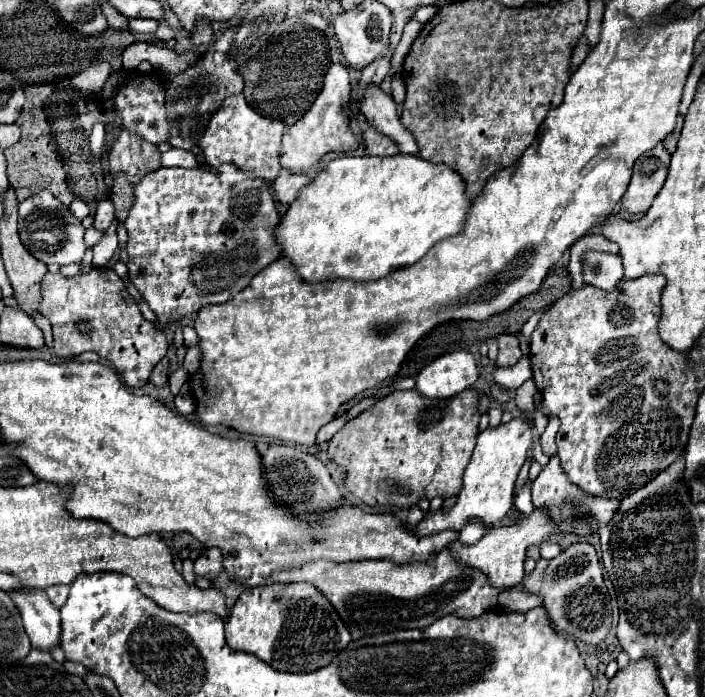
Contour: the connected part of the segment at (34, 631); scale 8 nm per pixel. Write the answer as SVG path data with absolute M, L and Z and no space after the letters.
M24 589L10 593L12 601L20 609L24 629L34 649L50 651L60 645L60 611L50 603L46 591Z

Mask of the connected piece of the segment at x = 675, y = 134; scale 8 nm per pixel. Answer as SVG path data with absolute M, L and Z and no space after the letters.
M680 115L680 117L677 117L677 123L676 127L674 127L674 131L672 131L664 141L662 141L662 143L664 143L664 147L666 147L666 151L668 151L670 155L676 151L676 143L678 143L678 137L680 137L680 131L682 131L683 123L684 117Z

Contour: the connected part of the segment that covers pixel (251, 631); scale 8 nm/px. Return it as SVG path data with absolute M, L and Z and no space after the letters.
M272 583L244 589L226 623L228 647L252 653L270 667L292 673L308 673L328 665L350 641L350 631L330 601L310 583Z

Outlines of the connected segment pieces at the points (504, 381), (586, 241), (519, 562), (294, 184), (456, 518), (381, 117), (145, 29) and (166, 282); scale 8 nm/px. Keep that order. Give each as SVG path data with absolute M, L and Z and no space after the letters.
M526 355L514 367L498 367L494 371L494 381L504 389L518 389L530 377L532 369L530 369L530 359Z
M584 235L580 241L576 241L572 245L572 259L570 259L570 265L568 265L568 271L570 271L570 277L572 277L572 289L578 289L580 283L576 281L576 265L580 265L580 257L582 253L586 251L606 251L606 253L618 253L618 245L604 239L602 235Z
M534 509L532 515L524 517L520 523L510 525L510 527L494 527L488 529L488 533L476 543L476 545L464 545L462 541L452 541L452 545L448 545L448 551L454 555L454 559L460 565L478 569L480 573L484 573L488 577L488 583L496 589L508 589L518 585L524 579L524 559L526 559L526 549L534 543L542 543L546 541L550 535L554 535L558 529L554 527L554 523L550 521L550 517L542 511L542 509Z
M280 169L278 177L274 179L272 183L272 189L274 189L274 195L280 203L284 205L290 205L298 191L310 183L310 177L308 175L302 175L302 173L290 173L288 169Z
M512 419L510 423L500 423L496 429L486 429L478 435L472 459L462 477L462 489L456 497L452 509L438 509L436 513L426 513L426 517L410 529L416 535L430 535L444 529L460 531L468 521L480 519L488 527L500 523L512 507L512 493L518 479L518 473L528 457L532 447L532 427L526 419Z
M370 87L362 101L362 113L368 119L368 123L382 135L392 137L396 141L400 153L404 155L418 155L418 145L410 131L400 123L400 117L396 113L396 103L392 97L384 95L380 87Z
M130 19L128 29L130 31L138 31L138 33L154 33L158 29L158 21L152 21L152 19Z
M220 165L216 169L156 169L144 175L134 187L134 205L124 221L128 229L128 277L162 325L176 323L206 305L226 303L240 293L258 271L276 261L280 247L272 231L278 221L280 215L268 185L232 165Z

